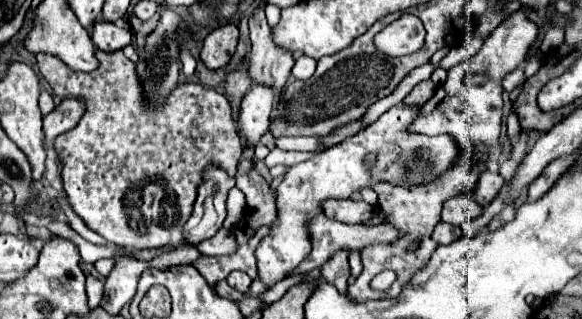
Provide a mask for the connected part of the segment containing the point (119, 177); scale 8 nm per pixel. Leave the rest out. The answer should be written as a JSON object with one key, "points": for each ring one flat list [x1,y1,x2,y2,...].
{"points":[[96,51,96,57,100,67,94,73,78,73,54,55,36,55,38,69,54,95,60,99,70,95,86,97,86,113,78,127,56,139,58,159,64,161,62,179,70,205,92,231,114,245,126,249,182,245,182,225,190,217,204,167,216,161,222,169,226,169,226,173,236,173,238,157,242,155,242,143,234,121,230,121,230,105,222,93,216,93,194,81,180,81,162,105,148,109,136,65,126,59,122,51]]}

